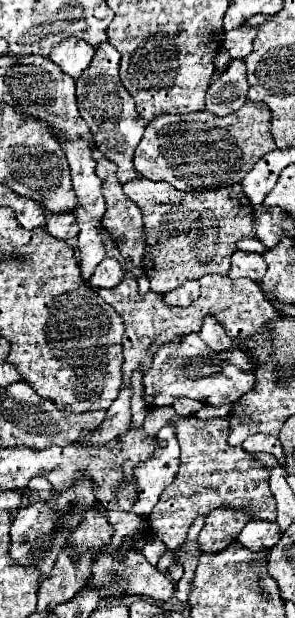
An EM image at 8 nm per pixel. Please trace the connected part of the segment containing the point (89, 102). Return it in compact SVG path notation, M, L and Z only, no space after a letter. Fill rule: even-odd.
M101 44L97 48L91 66L77 80L77 104L81 118L91 128L97 148L105 154L105 158L117 164L117 178L121 184L125 184L139 176L133 170L133 152L141 142L147 122L137 116L135 102L119 80L119 58L119 52L111 44Z

